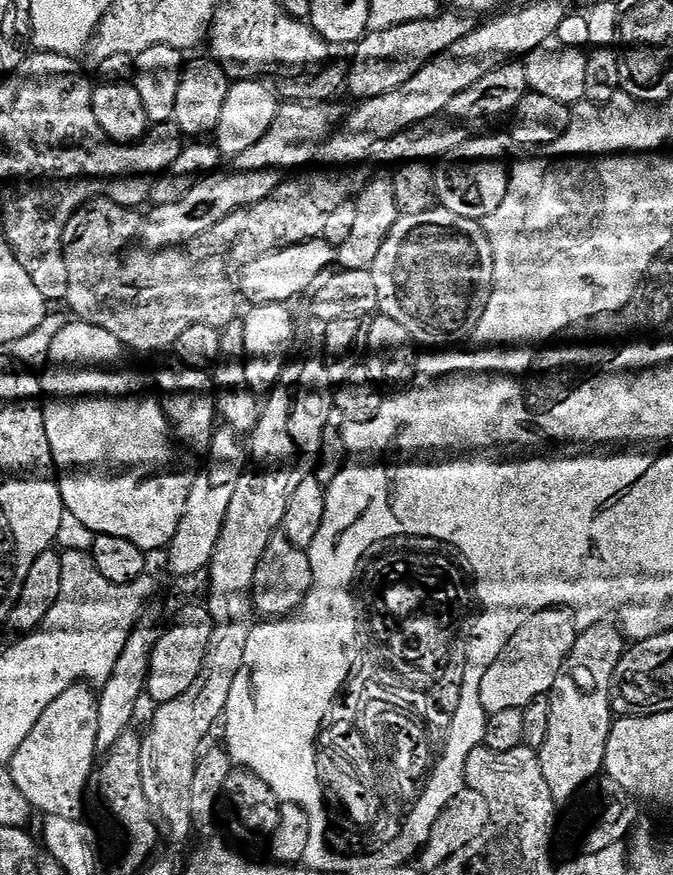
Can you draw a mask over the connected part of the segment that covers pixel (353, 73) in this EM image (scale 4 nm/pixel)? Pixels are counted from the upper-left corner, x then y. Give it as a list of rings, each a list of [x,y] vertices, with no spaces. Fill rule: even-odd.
[[[452,10],[446,12],[431,20],[402,22],[402,26],[368,32],[364,39],[355,45],[353,52],[356,53],[350,56],[347,91],[352,91],[360,100],[369,100],[390,90],[398,90],[398,86],[410,82],[410,78],[414,78],[414,74],[418,74],[418,70],[422,70],[422,66],[426,66],[429,60],[448,51],[454,46],[454,42],[472,31],[474,24],[473,21],[467,20],[467,15],[457,14]]]

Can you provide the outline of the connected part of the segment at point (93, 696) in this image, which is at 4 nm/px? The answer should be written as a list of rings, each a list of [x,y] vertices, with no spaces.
[[[87,683],[70,686],[63,694],[58,694],[50,706],[46,706],[42,718],[38,718],[38,726],[26,734],[26,742],[18,746],[10,761],[14,782],[37,813],[77,815],[76,811],[84,804],[88,779],[94,776],[94,765],[98,760],[97,742],[98,696]]]

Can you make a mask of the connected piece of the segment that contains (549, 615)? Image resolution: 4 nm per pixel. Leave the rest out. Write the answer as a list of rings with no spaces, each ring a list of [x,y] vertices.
[[[548,608],[534,613],[528,621],[510,638],[497,661],[485,670],[481,682],[481,702],[488,714],[498,710],[525,709],[533,700],[547,696],[554,686],[554,678],[562,670],[564,659],[570,654],[578,635],[577,621],[573,613],[563,608]]]

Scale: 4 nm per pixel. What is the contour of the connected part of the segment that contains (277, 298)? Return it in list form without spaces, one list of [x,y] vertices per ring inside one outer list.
[[[327,239],[308,240],[241,265],[240,276],[236,278],[237,289],[241,299],[245,299],[249,305],[289,303],[302,292],[307,293],[317,283],[316,278],[326,268],[331,269],[337,260],[337,249]]]

